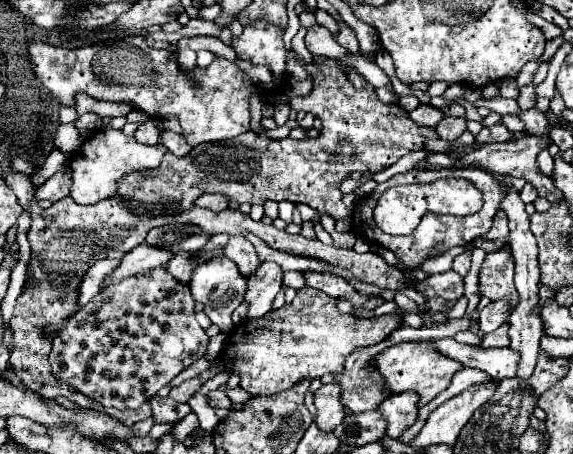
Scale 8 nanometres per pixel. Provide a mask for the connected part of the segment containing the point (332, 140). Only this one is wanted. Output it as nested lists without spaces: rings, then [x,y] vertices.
[[[323,59],[315,61],[315,67],[319,73],[313,73],[313,89],[305,97],[295,97],[289,100],[292,110],[297,113],[304,111],[313,113],[322,121],[321,135],[317,139],[269,139],[265,135],[259,135],[255,131],[241,133],[239,137],[233,137],[231,141],[219,141],[219,143],[201,143],[191,149],[185,157],[175,157],[173,153],[165,153],[163,163],[157,169],[143,171],[143,173],[129,173],[119,181],[117,193],[123,195],[125,203],[135,209],[135,213],[179,213],[183,209],[191,209],[195,205],[195,199],[203,193],[223,193],[231,201],[237,203],[253,203],[263,205],[265,201],[291,201],[291,203],[305,203],[311,209],[315,209],[319,215],[331,215],[335,219],[351,217],[351,211],[341,201],[339,185],[351,171],[383,171],[397,163],[407,151],[419,151],[425,149],[427,139],[439,139],[435,129],[419,127],[415,125],[407,111],[395,103],[387,105],[379,101],[375,87],[367,85],[365,89],[353,87],[353,83],[347,79],[347,73],[337,65],[335,59]]]

